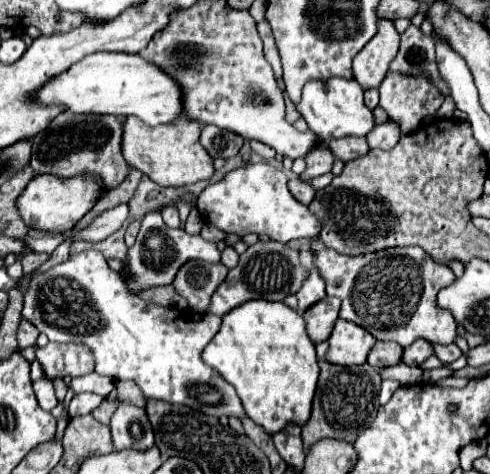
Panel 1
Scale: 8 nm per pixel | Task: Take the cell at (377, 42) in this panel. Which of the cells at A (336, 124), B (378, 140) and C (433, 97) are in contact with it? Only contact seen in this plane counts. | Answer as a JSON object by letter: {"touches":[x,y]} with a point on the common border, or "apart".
{"A":{"touches":[358,83]},"B":"apart","C":{"touches":[382,80]}}

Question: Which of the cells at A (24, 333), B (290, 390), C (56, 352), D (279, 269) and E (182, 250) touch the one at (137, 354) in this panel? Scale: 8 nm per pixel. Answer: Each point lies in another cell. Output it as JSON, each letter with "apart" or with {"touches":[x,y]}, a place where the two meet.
{"A":{"touches":[33,324]},"B":{"touches":[219,372]},"C":{"touches":[79,341]},"D":{"touches":[213,315]},"E":{"touches":[128,284]}}

